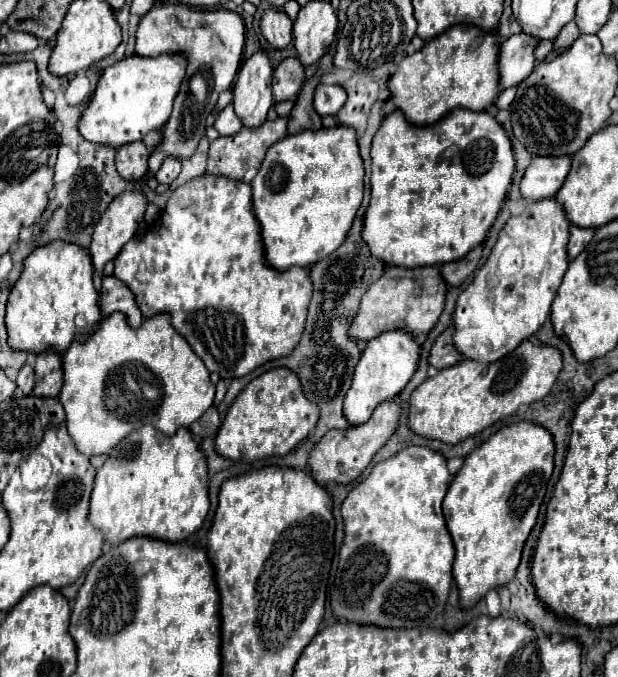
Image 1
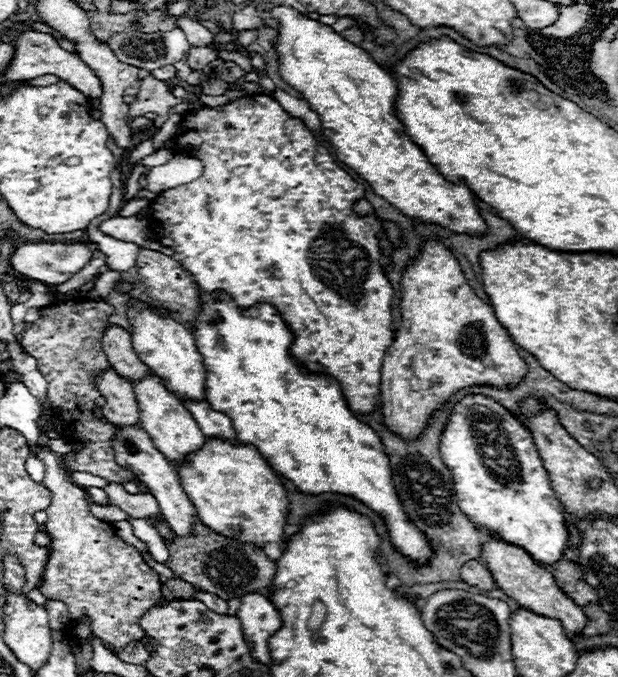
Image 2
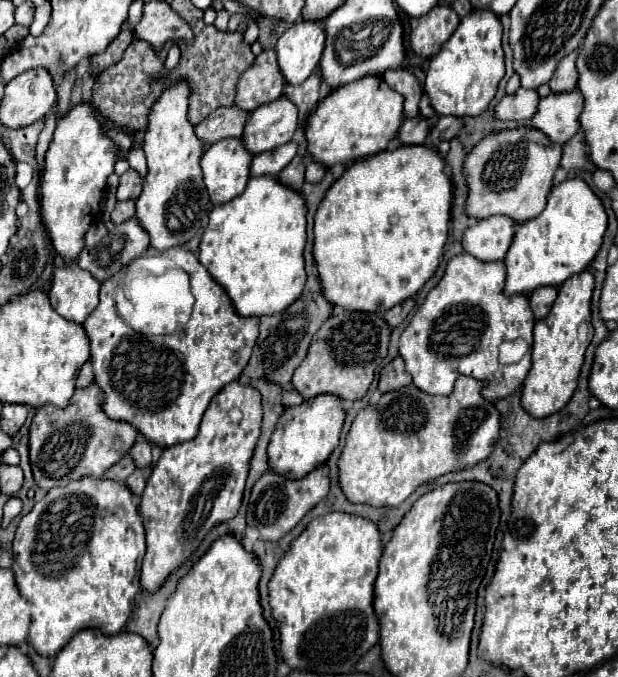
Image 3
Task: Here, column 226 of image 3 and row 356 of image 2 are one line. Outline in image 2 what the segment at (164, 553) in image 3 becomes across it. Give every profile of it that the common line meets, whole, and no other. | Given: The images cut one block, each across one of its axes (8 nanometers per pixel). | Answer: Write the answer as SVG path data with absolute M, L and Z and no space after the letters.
M428 238L424 242L420 256L416 256L412 264L404 268L400 284L402 328L396 330L392 348L384 356L380 380L380 412L390 430L404 438L416 438L424 430L428 416L442 408L448 402L448 396L452 396L456 390L472 384L508 386L518 384L524 378L526 364L520 358L508 330L498 322L494 308L472 292L458 260L438 238Z

